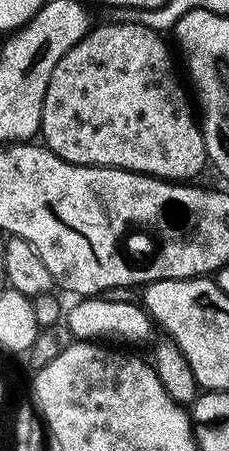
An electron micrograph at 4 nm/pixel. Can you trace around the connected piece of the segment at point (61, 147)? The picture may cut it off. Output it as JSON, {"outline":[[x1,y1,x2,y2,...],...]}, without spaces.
{"outline":[[131,22,131,24,102,24,91,27,64,58,56,62,56,70,52,70,52,78,48,82,48,90,44,94,42,103,42,126,40,129,40,140,50,151,55,152,62,160,63,164,89,164,95,168,123,168,133,172,143,172,149,176,159,176,162,180,172,180,175,182,190,182,208,168,206,159,206,147,202,137,202,126,199,117,190,109,190,104,186,101,186,92,182,89,182,84,178,81,178,72,174,69,174,60,170,57,170,48,162,41,162,32,153,32,150,28,145,28,143,24]]}

